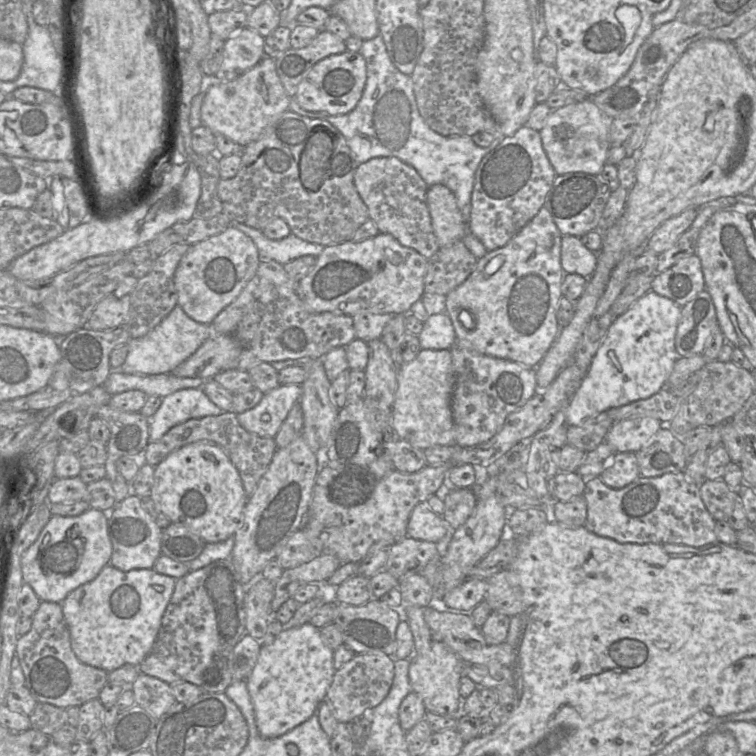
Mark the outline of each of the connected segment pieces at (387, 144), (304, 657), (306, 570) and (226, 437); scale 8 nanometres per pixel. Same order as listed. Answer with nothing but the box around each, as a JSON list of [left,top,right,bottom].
[[289,34,491,223],[246,622,336,738],[272,554,341,612],[140,411,277,499]]

